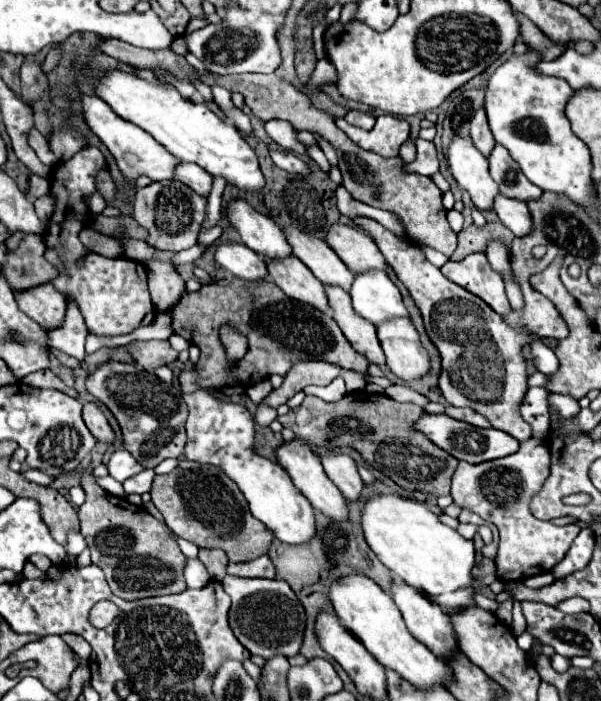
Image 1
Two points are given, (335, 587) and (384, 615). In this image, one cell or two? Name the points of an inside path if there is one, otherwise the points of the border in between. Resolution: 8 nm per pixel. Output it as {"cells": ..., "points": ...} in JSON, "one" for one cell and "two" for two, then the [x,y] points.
{"cells":"one","points":[[379,616]]}

